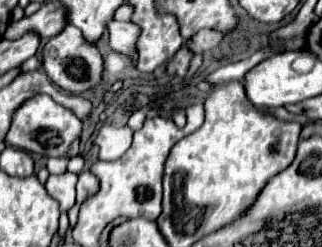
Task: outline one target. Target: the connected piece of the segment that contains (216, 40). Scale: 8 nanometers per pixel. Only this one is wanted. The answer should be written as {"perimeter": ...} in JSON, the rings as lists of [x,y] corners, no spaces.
{"perimeter":[[[202,29],[196,33],[196,37],[192,37],[188,41],[188,47],[194,51],[194,53],[204,53],[204,51],[210,51],[214,47],[218,47],[222,41],[222,35],[218,31],[210,31],[210,29]]]}

